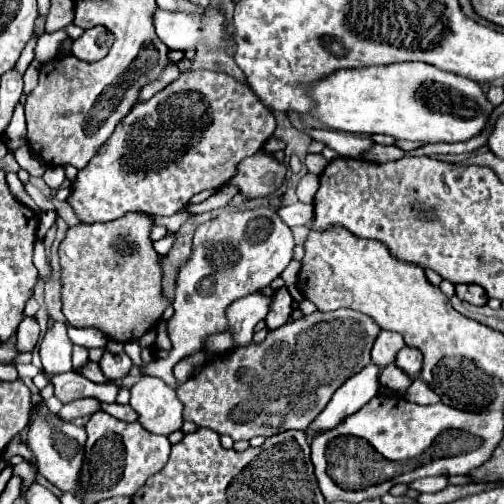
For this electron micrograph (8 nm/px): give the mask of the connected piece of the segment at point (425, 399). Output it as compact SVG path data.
M415 379L411 383L411 387L405 391L405 399L413 401L413 403L419 403L419 405L429 405L429 403L437 403L439 401L439 397L421 379Z

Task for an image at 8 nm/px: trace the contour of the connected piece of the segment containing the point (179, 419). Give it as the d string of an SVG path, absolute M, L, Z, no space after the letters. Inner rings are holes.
M141 377L141 381L131 387L129 405L139 415L137 423L155 435L169 435L173 431L179 431L183 425L183 403L177 399L175 391L159 377Z

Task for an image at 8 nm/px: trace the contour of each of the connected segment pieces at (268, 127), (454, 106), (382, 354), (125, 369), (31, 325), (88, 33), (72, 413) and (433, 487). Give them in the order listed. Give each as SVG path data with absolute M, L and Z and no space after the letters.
M185 71L181 79L173 81L171 85L167 85L163 91L159 91L157 95L153 95L149 101L145 103L139 103L135 105L119 123L119 127L115 127L111 139L107 139L107 143L95 153L95 159L91 159L91 163L79 171L77 175L77 181L75 181L75 187L69 195L69 203L71 207L75 209L75 213L81 217L83 223L99 223L99 221L113 221L113 219L119 219L127 213L147 213L147 215L175 215L177 211L181 211L189 199L205 189L221 189L223 183L227 183L235 173L237 173L237 165L263 149L263 145L267 143L267 139L273 135L275 131L275 117L271 111L267 111L257 99L255 95L251 95L251 89L245 85L245 83L239 83L237 79L233 79L231 75L225 75L225 73L213 73L213 71Z
M393 63L335 71L307 89L315 101L313 117L345 133L383 133L417 143L467 141L487 129L493 105L483 87L467 77L441 71L429 63Z
M381 331L375 345L373 345L373 351L371 351L371 359L375 365L379 367L387 367L389 363L395 361L397 353L405 347L405 341L399 333L395 331Z
M105 353L103 359L99 361L99 367L101 367L101 371L103 371L111 381L119 381L119 379L123 379L125 375L129 375L133 363L131 363L131 359L129 359L125 353L121 353L121 355Z
M25 317L19 325L19 331L17 331L17 351L19 353L27 353L27 351L33 351L35 345L39 341L39 325L37 325L37 319L31 319L31 317Z
M98 25L85 30L85 33L73 41L71 53L79 61L94 62L104 58L111 48L114 35L104 26Z
M79 399L79 401L71 401L71 403L63 405L63 409L57 415L59 415L61 421L73 421L77 417L93 415L95 411L99 411L99 401L95 401L95 399Z
M425 477L425 479L415 479L415 483L409 483L409 489L419 493L437 493L445 487L447 487L447 477Z

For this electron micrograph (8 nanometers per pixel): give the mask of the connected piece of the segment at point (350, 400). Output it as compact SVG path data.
M373 363L367 365L359 375L353 375L347 379L331 397L327 407L315 417L315 421L305 429L307 439L335 429L341 421L345 421L349 415L357 413L369 399L373 399L379 393L379 383L377 383L377 373L379 367Z

